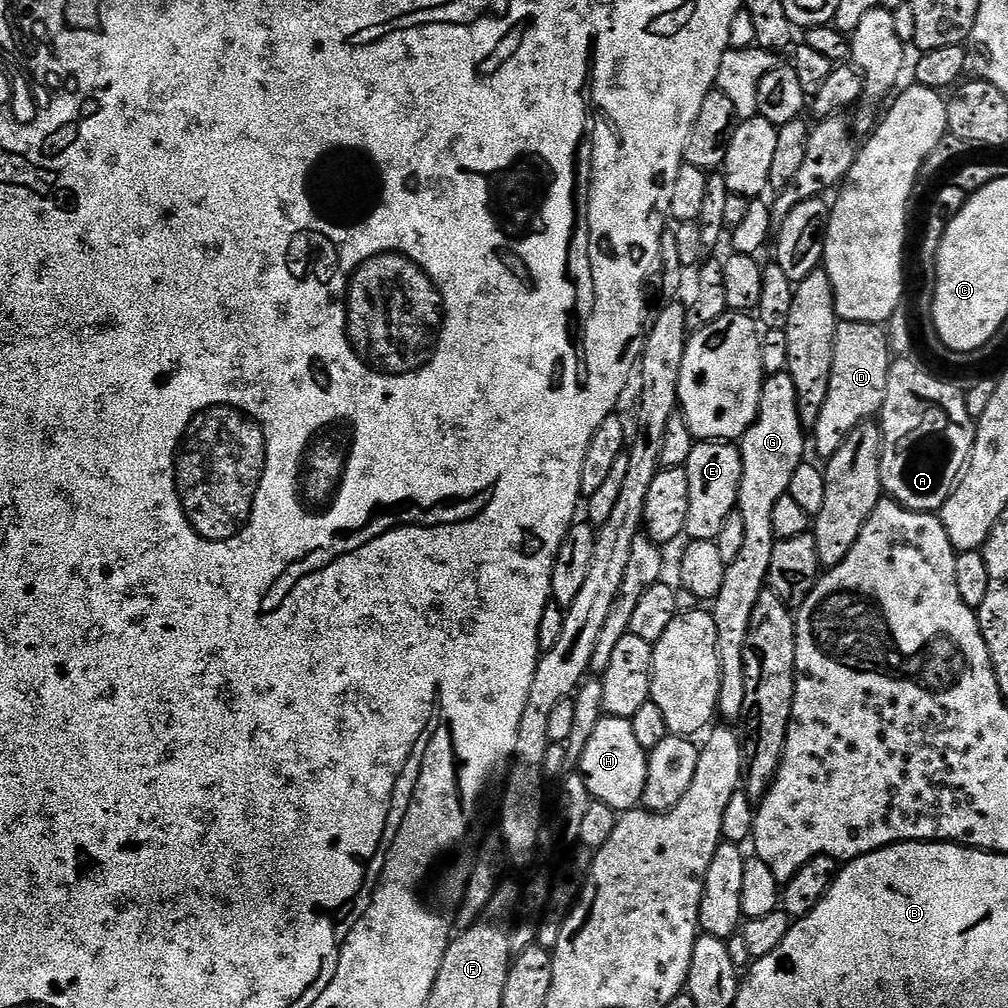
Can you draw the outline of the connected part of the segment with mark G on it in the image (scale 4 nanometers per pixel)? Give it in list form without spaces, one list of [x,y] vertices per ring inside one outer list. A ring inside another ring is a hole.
[[[787,371],[768,376],[762,386],[756,420],[744,431],[738,444],[744,463],[738,511],[746,525],[746,539],[742,541],[738,558],[734,558],[734,562],[728,565],[726,578],[722,578],[722,590],[718,590],[710,608],[718,630],[720,712],[728,720],[739,721],[744,714],[744,647],[750,630],[750,616],[754,614],[754,606],[768,583],[770,554],[774,554],[777,542],[770,517],[774,514],[774,502],[786,495],[790,478],[794,478],[794,470],[805,463],[804,435],[806,429],[798,414],[798,394],[794,390],[794,382]]]

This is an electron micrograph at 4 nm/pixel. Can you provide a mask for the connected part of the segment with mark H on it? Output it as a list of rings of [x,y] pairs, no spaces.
[[[607,714],[598,722],[590,742],[586,742],[586,750],[578,765],[579,775],[583,776],[588,787],[588,793],[592,795],[593,800],[601,800],[602,803],[610,806],[618,814],[632,811],[643,801],[647,769],[648,752],[642,746],[638,746],[638,738],[634,738],[634,726],[631,719]]]

